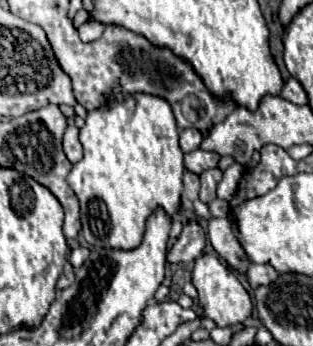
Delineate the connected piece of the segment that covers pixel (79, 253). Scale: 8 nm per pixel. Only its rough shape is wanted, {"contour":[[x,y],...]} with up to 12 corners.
{"contour":[[84,247],[71,251],[69,262],[80,267],[89,258],[90,251]]}

